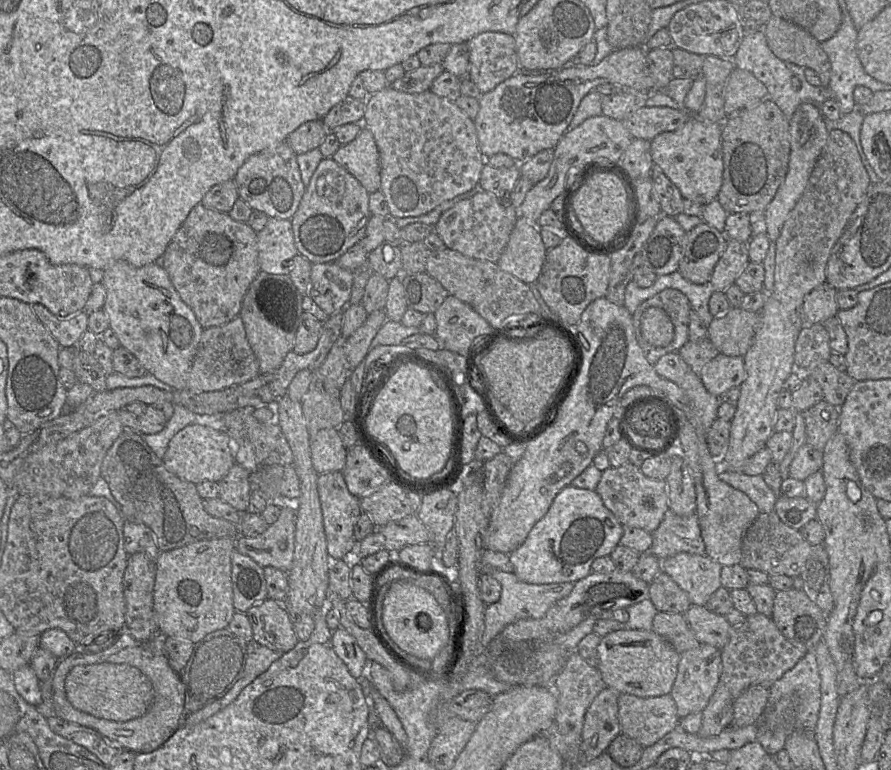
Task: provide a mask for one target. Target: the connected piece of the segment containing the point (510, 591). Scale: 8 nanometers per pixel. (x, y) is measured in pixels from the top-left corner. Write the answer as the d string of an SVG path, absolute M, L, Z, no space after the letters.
M482 570L490 571L491 576L495 578L501 585L501 596L495 603L487 604L484 615L484 632L482 634L482 645L484 650L490 642L504 629L508 624L514 623L521 619L539 619L542 618L547 610L558 600L566 597L573 589L572 582L544 583L533 584L519 580L513 572L504 572L500 570Z

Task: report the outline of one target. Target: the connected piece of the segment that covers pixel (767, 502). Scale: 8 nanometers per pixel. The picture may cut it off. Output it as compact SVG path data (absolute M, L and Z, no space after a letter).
M719 467L720 480L745 493L758 507L760 513L774 511L776 494L765 483L762 475L749 476L742 472L725 470Z

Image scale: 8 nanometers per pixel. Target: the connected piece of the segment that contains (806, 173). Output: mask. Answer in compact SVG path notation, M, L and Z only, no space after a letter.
M804 103L798 107L790 119L790 158L787 174L778 188L774 198L765 209L767 225L766 234L770 241L776 241L781 233L784 222L801 198L810 178L810 175L819 159L829 136L825 118L820 108Z

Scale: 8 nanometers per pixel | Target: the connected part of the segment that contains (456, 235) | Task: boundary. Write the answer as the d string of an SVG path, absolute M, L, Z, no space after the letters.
M484 191L458 202L444 212L435 225L435 232L442 238L446 248L470 258L497 263L518 217L519 210L508 201L507 197L499 197Z

